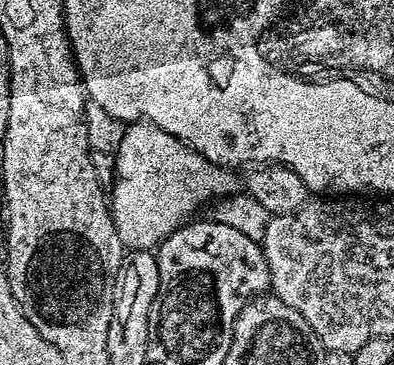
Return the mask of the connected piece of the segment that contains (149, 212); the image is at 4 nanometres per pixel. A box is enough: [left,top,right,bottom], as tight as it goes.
[109,121,241,251]

